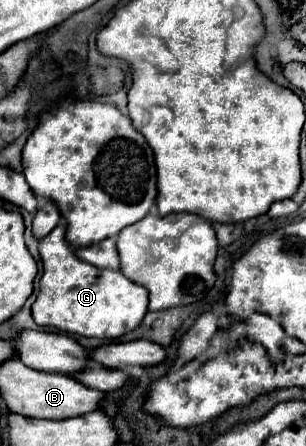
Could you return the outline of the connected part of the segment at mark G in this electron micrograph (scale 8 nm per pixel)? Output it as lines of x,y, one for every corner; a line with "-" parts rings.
64,219
58,223
58,227
48,233
40,241
40,255
42,255
42,265
44,265
44,275
40,279
40,295
32,305
32,317
38,325
42,327
54,327
62,333
74,333
82,337
98,337
98,339
116,339
132,329
136,329
144,315
148,313
148,289
126,279
120,271
112,269
98,269
86,261
80,261
72,247
68,245
66,237
66,223

